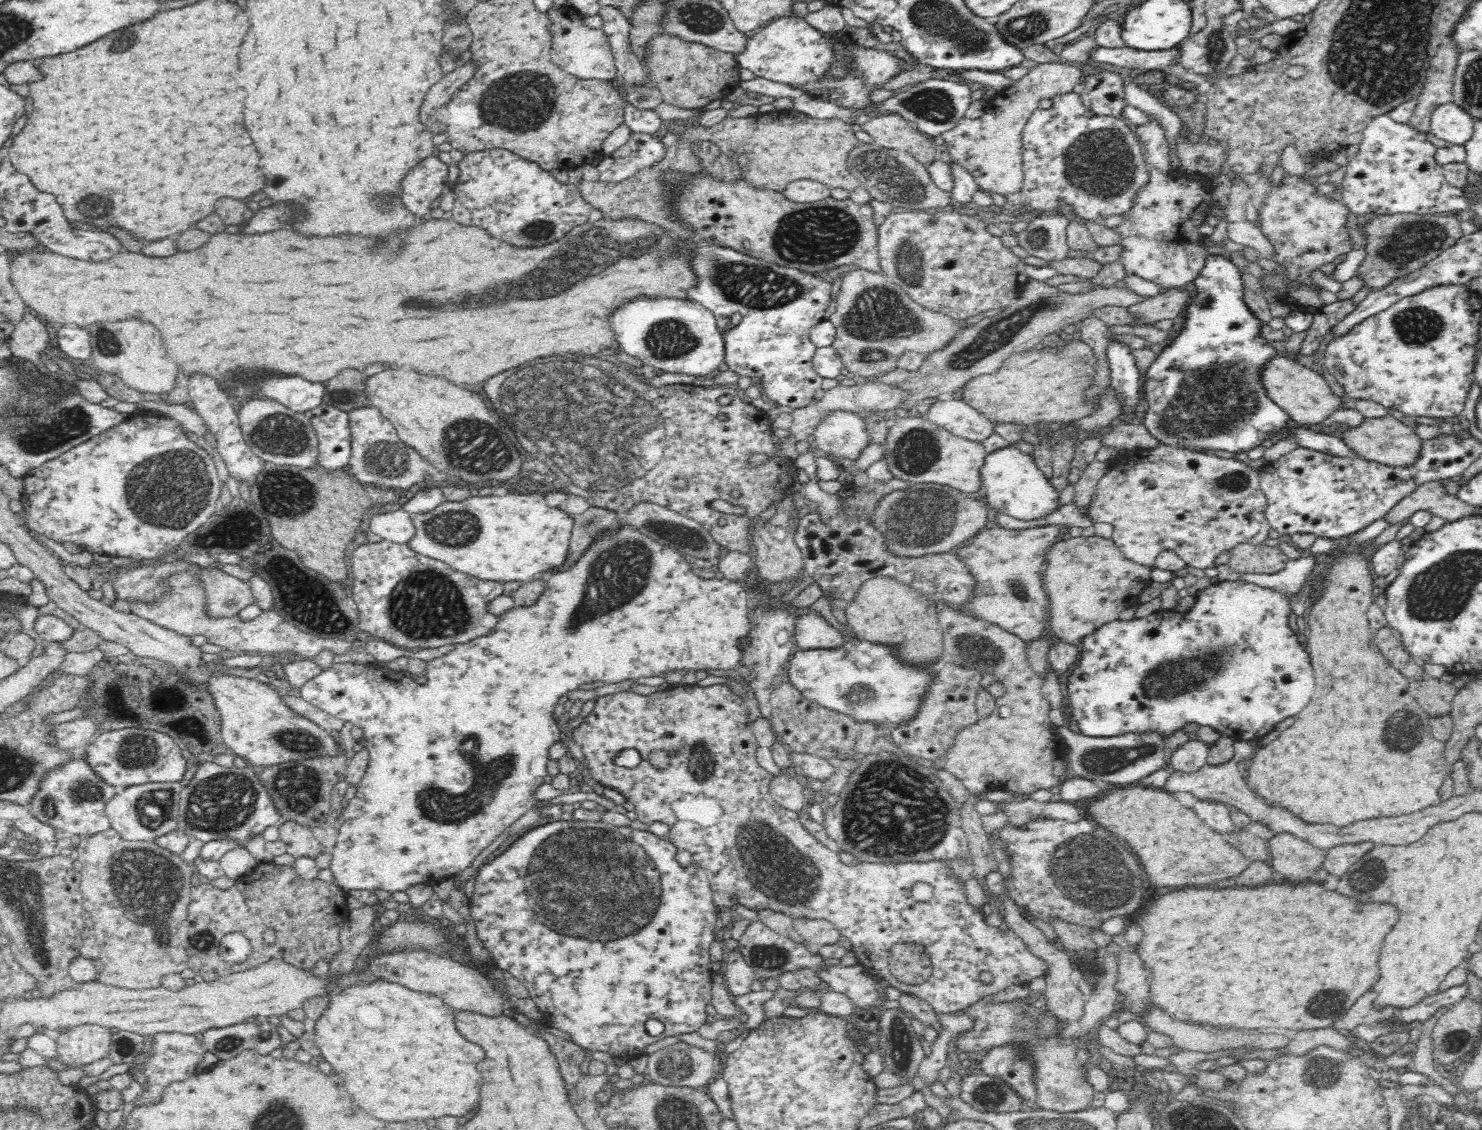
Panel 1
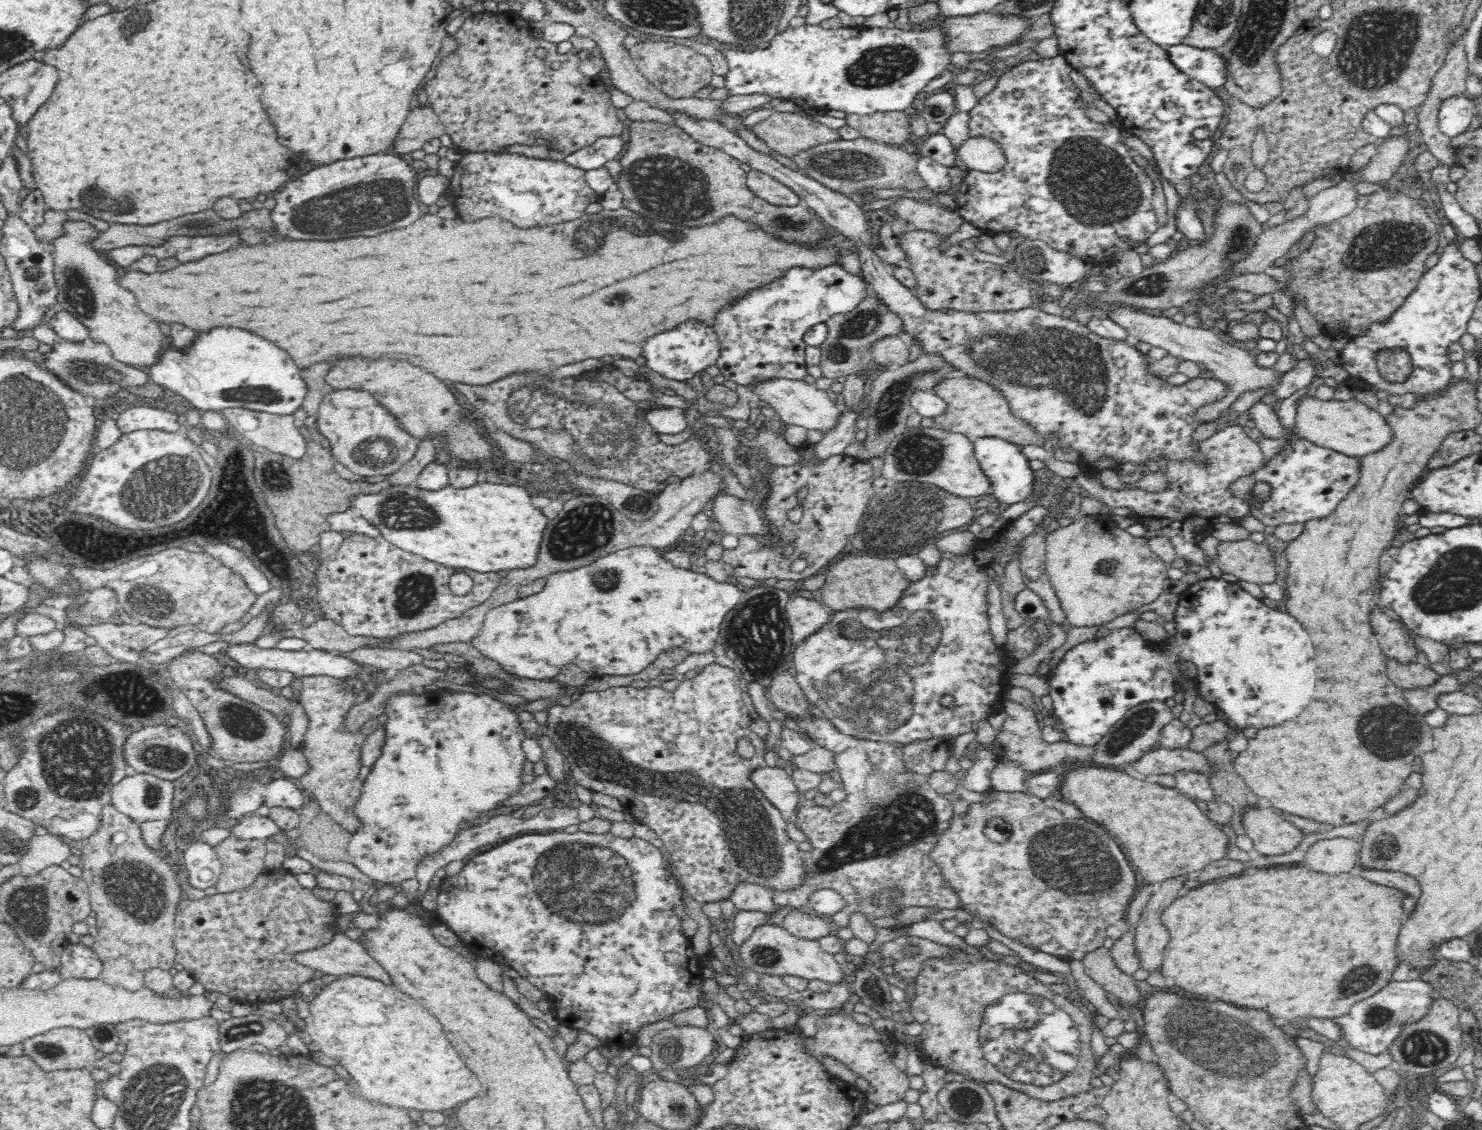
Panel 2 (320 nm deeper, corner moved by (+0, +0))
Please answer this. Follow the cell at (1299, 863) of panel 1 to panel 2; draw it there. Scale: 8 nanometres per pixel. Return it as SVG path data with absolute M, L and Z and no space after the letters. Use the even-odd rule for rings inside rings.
M1246 807L1241 822L1254 843L1254 854L1264 857L1290 854L1304 840L1304 834L1272 807Z

